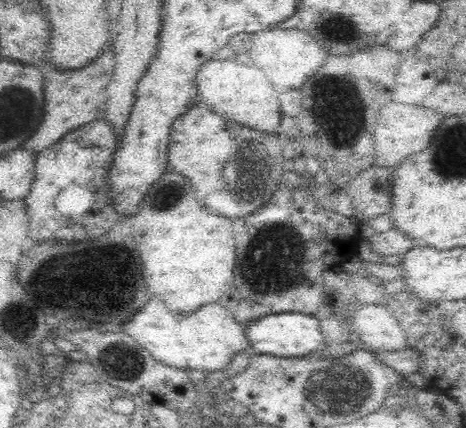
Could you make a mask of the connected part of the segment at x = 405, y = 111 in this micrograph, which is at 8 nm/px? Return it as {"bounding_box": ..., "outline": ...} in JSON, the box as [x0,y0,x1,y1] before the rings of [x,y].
{"bounding_box":[372,100,446,168],"outline":[[[391,100],[381,106],[378,113],[378,121],[372,127],[373,141],[376,142],[376,166],[383,168],[395,168],[412,153],[420,153],[424,147],[428,147],[428,141],[432,141],[432,133],[436,133],[440,121],[446,115],[426,109],[426,107],[414,107],[414,105],[400,105]]]}

